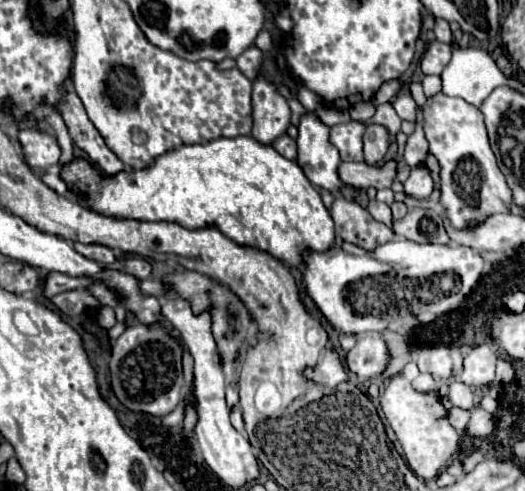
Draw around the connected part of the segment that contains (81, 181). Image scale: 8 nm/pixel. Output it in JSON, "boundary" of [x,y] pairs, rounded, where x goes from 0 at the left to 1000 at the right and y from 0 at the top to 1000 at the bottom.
{"boundary":[[[478,275],[444,283],[417,279],[394,291],[345,295],[337,303],[322,303],[276,344],[238,344],[223,356],[200,356],[173,328],[139,320],[139,328],[116,336],[112,360],[143,393],[143,405],[154,418],[192,438],[223,446],[326,450],[345,454],[345,462],[368,466],[413,462],[448,495],[509,511],[554,544],[573,540],[573,511],[623,511],[638,487],[634,446],[615,422],[608,389],[585,369],[570,336],[531,316],[516,295],[490,291],[490,283],[482,283]]]}

